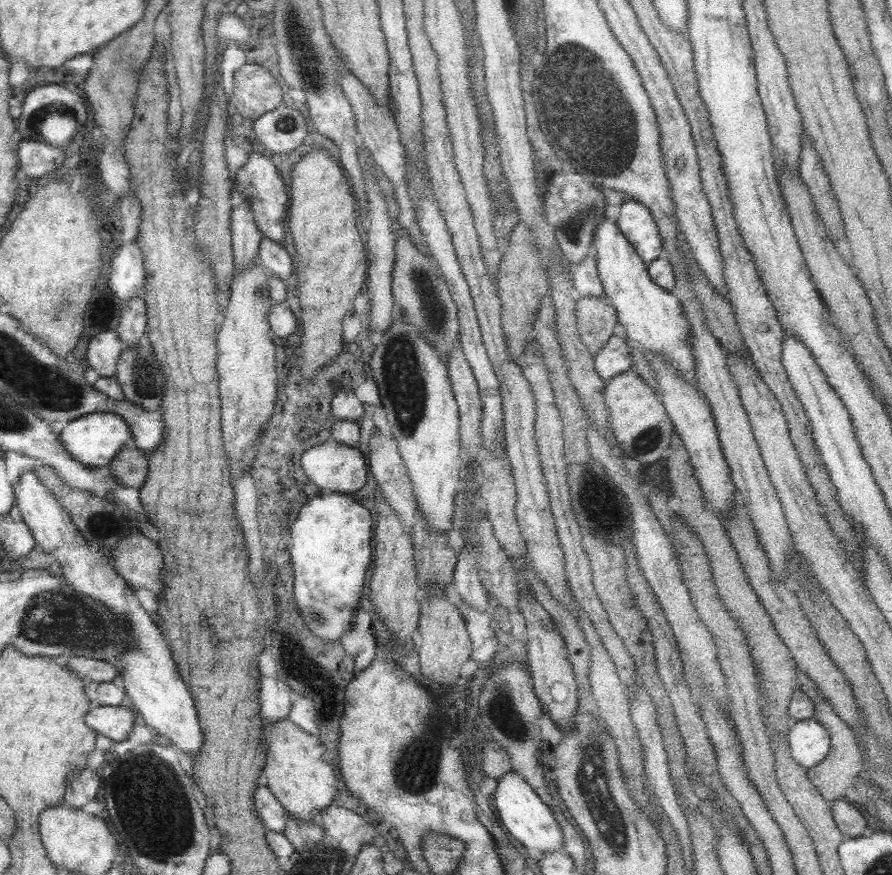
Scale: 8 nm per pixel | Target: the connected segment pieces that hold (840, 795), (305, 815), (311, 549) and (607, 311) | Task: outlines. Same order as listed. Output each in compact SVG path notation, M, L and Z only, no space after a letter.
M809 681L801 688L797 688L797 690L813 701L815 712L813 718L819 721L821 726L825 727L830 738L830 748L825 759L821 760L813 768L806 770L809 782L813 784L817 793L827 802L844 799L845 790L853 786L857 778L863 774L862 754L856 743L854 732L831 710L831 707L816 689L812 681Z
M286 718L270 723L261 720L260 742L265 744L265 762L263 762L262 774L265 775L267 789L271 795L282 806L287 816L283 836L291 843L295 852L303 854L313 845L316 845L323 836L323 830L312 821L311 811L325 810L333 804L333 794L337 793L338 774L335 768L328 762L326 748L319 742L315 735L307 734L295 723L289 722Z
M325 492L325 496L317 496L317 498L312 498L308 500L296 514L294 521L291 523L291 528L289 528L289 556L291 556L291 566L293 566L293 596L296 609L298 610L299 618L308 626L310 633L313 633L316 637L319 637L326 644L334 643L339 640L343 630L349 628L352 625L352 614L354 610L358 607L358 598L361 592L361 585L363 580L365 580L365 569L367 564L372 561L371 557L371 516L369 515L369 510L365 509L361 503L349 495L339 494L339 493L329 493Z
M575 297L577 337L589 354L597 354L613 334L615 310L604 298Z

